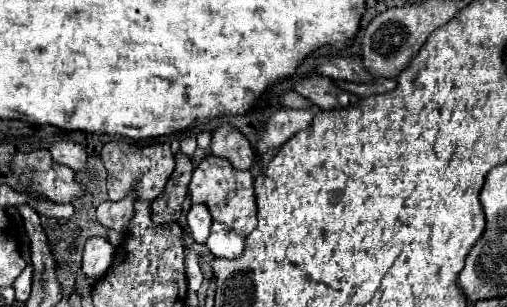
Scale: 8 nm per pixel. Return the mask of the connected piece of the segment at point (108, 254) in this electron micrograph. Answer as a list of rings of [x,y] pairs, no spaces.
[[[92,237],[84,245],[84,257],[82,257],[82,273],[86,277],[100,277],[114,259],[116,247],[112,247],[106,237]]]

